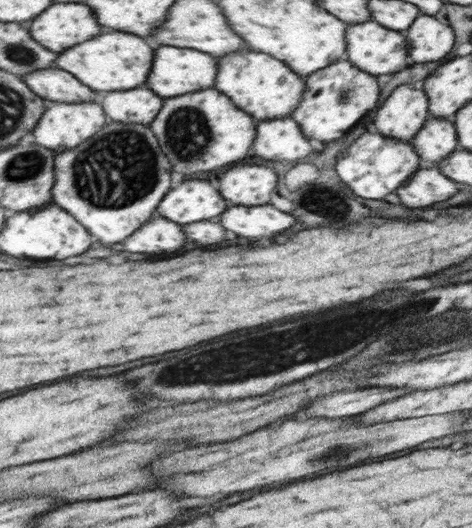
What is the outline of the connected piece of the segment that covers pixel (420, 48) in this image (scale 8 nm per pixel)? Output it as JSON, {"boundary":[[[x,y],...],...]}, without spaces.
{"boundary":[[[420,16],[418,24],[414,24],[414,28],[410,28],[410,32],[406,32],[406,36],[410,36],[410,44],[414,44],[414,48],[410,48],[410,56],[416,62],[442,62],[442,58],[447,58],[446,54],[450,54],[452,46],[454,46],[453,27],[448,24],[438,22],[432,16]]]}

